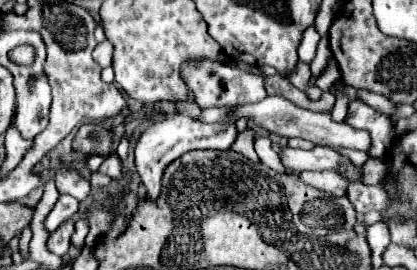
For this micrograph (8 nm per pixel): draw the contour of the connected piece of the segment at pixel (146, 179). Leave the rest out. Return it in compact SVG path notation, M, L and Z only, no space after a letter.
M174 114L166 120L158 120L152 126L148 126L134 148L134 162L136 172L140 174L140 180L146 188L146 198L156 200L160 194L160 180L164 176L164 170L170 162L180 158L184 152L190 150L228 150L230 144L236 140L236 126L230 122L216 122L216 124L200 124L192 120L186 114Z

